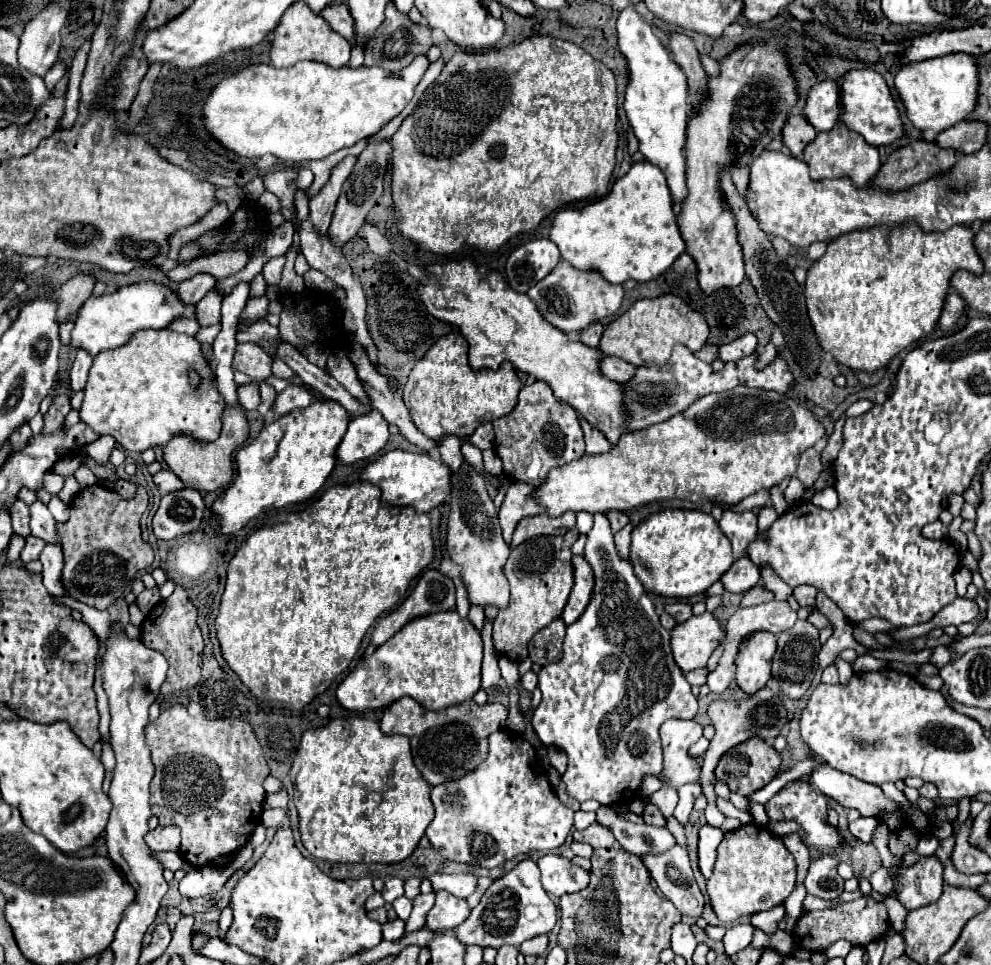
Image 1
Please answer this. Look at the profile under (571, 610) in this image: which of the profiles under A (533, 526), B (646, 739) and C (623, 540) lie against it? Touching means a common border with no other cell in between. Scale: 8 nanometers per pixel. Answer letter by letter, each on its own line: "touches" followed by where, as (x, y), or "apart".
A: apart
B: touches (591, 589)
C: apart

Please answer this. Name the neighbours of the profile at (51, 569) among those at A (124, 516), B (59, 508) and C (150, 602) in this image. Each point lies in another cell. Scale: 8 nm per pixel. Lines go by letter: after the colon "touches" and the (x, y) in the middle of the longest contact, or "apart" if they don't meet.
A: touches (62, 568)
B: apart
C: apart

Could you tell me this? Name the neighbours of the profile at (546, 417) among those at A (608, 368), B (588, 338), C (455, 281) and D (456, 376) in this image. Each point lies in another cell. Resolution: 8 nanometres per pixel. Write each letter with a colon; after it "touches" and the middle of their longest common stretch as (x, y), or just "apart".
A: apart
B: apart
C: touches (558, 398)
D: touches (512, 410)

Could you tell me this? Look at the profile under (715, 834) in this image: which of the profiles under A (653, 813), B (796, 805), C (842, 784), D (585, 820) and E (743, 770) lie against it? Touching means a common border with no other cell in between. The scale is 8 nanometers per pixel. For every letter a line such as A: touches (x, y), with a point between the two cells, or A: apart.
A: apart
B: apart
C: apart
D: apart
E: apart

